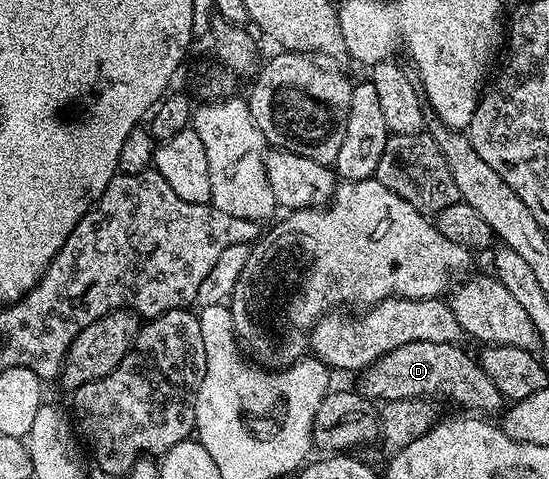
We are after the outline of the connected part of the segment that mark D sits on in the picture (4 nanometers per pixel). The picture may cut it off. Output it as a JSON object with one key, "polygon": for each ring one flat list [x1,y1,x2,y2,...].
{"polygon":[[453,341,404,343,404,347,388,351,369,367,361,370,357,374,356,391,375,403,414,398,434,399,434,396,451,397,462,411,469,411,474,415,497,414,504,405,502,393,485,374,479,362,474,357,470,358,462,347]]}

